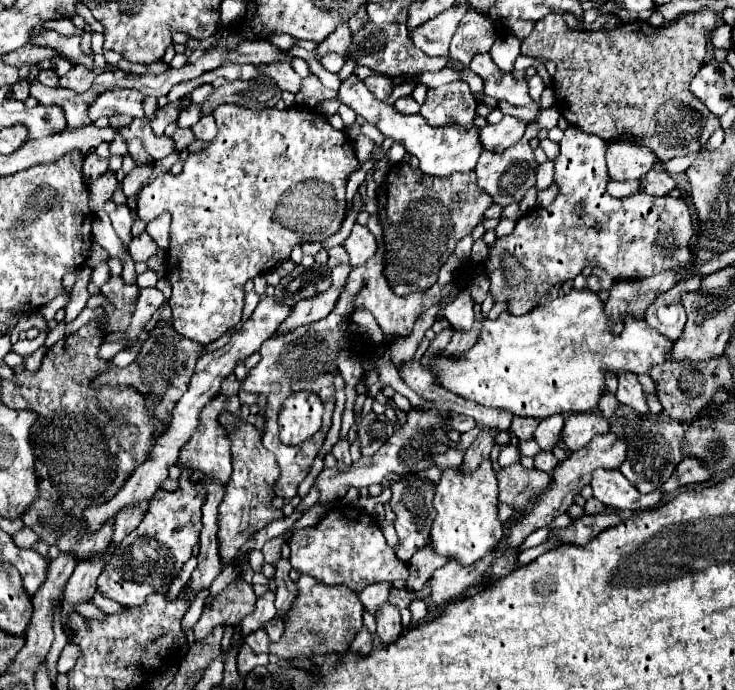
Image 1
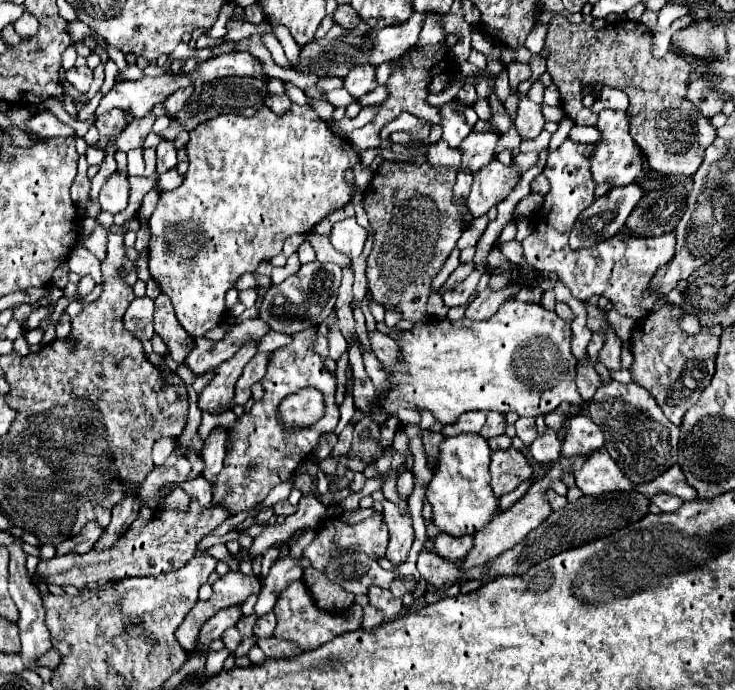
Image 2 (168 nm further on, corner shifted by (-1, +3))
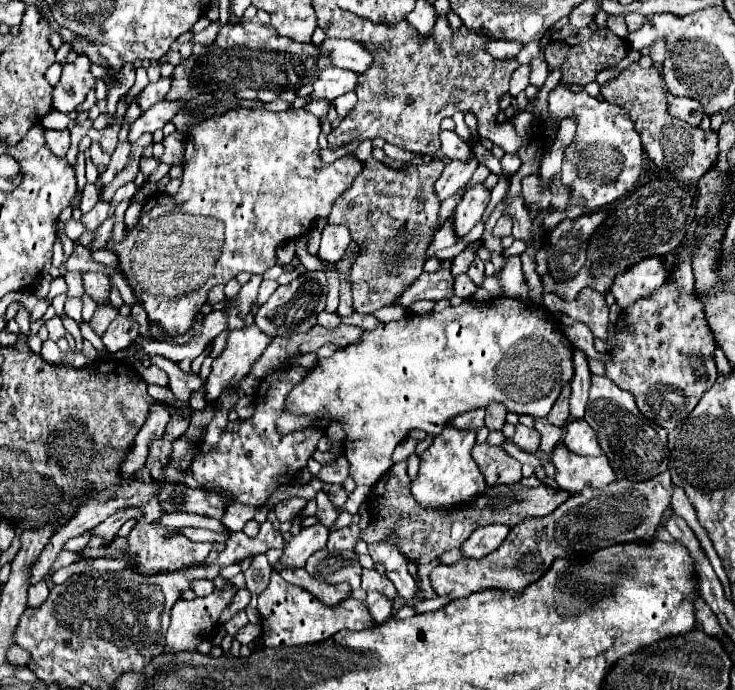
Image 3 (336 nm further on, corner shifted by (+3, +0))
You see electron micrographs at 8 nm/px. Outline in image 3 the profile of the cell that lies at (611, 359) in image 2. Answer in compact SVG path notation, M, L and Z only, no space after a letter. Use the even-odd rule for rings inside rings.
M586 286L578 292L578 296L572 302L564 302L560 300L560 296L548 292L544 294L544 306L552 314L564 310L570 318L584 322L596 338L608 340L608 306L604 294Z

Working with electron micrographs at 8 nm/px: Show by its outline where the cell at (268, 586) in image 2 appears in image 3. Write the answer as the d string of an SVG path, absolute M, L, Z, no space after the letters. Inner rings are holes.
M314 524L314 526L302 528L284 546L284 554L280 558L280 564L286 568L302 568L314 552L318 552L326 546L326 540L328 540L328 528L326 526Z

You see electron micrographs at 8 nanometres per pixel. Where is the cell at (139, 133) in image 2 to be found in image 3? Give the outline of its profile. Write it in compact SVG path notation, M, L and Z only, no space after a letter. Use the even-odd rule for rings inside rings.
M164 100L164 102L158 102L156 106L152 106L150 110L146 110L130 128L130 134L128 134L128 142L136 142L142 134L146 132L156 132L156 130L162 130L164 124L172 122L174 114L184 108L184 100Z

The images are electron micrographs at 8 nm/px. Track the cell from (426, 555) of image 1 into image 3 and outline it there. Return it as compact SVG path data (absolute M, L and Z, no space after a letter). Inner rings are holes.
M496 524L474 530L472 536L462 546L464 558L482 558L494 552L504 542L508 532L510 532L510 526L496 526Z

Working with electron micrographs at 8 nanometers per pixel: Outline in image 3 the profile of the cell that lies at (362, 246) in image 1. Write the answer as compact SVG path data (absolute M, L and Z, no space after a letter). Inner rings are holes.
M326 224L322 230L322 240L320 240L320 250L318 256L326 262L338 262L346 246L352 242L350 232L346 226L334 226Z

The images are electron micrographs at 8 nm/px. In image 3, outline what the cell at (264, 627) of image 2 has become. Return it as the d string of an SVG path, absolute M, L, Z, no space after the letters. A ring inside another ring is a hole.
M246 624L244 628L238 630L238 634L236 634L234 638L236 638L240 644L250 644L250 642L254 642L254 640L260 636L260 632L262 632L260 624Z

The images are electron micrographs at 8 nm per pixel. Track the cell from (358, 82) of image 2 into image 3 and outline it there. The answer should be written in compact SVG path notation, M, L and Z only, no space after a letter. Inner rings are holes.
M326 66L318 80L312 84L312 98L314 100L336 100L338 96L356 88L358 76L350 70L340 70L336 66Z

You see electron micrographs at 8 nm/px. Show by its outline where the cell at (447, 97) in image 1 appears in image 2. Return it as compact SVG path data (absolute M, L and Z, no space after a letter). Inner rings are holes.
M454 99L456 109L450 103L444 103L438 107L438 113L442 117L442 139L446 143L450 143L450 147L460 147L462 139L472 131L472 125L466 123L464 111L466 111L466 103L462 103L460 99Z

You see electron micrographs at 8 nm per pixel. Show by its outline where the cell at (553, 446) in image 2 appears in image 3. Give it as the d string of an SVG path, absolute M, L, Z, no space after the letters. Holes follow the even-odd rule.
M534 418L534 428L540 432L542 442L540 442L540 450L542 452L552 452L552 448L560 442L562 438L562 430L558 426L552 426L546 418Z

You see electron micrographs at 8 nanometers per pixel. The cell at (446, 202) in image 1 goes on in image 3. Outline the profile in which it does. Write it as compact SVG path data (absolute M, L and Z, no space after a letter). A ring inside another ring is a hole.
M374 158L362 164L356 182L336 200L328 222L342 224L352 230L352 240L366 244L360 258L352 266L352 310L372 314L394 300L422 274L426 250L434 238L438 224L440 200L432 186L440 178L444 162L434 158L430 164L416 166L414 174L392 170Z

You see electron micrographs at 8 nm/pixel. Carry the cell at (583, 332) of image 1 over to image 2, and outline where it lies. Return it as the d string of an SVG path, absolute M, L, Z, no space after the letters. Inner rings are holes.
M508 301L500 305L500 311L490 319L480 323L468 319L432 319L430 323L416 323L416 327L406 331L398 343L402 353L400 365L386 369L396 391L386 397L394 404L394 414L388 416L386 425L382 427L380 447L390 445L394 431L400 428L397 416L400 406L430 409L438 421L454 423L464 411L514 411L520 417L538 417L554 411L564 401L570 405L584 405L576 387L576 359L570 351L570 341L572 323L558 317L556 311L544 309L540 303Z

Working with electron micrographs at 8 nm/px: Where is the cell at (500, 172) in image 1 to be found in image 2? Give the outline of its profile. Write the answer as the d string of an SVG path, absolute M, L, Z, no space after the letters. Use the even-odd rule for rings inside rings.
M498 159L476 171L472 191L468 195L468 211L474 217L488 213L490 207L498 205L510 195L510 191L518 185L520 175L522 173L514 167L514 163L504 165Z

